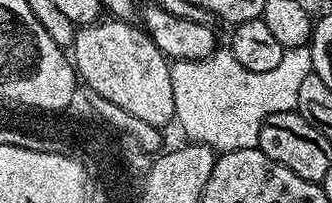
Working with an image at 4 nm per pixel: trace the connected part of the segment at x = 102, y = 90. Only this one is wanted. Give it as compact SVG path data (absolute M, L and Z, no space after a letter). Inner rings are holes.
M112 17L104 18L97 23L90 23L88 27L81 27L75 33L73 48L73 66L78 78L83 79L90 90L96 91L101 97L113 101L125 113L137 117L146 123L164 125L175 118L173 88L170 81L172 64L166 55L157 49L157 45L140 26L125 24Z

